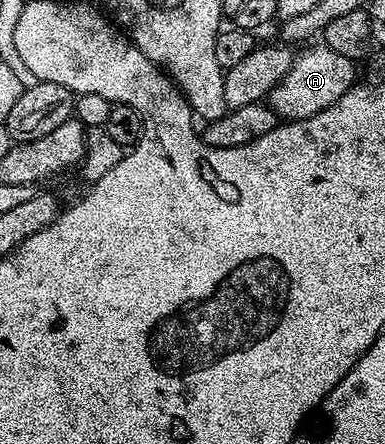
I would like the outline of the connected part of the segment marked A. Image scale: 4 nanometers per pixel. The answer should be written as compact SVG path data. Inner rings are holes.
M323 45L309 46L292 60L292 68L282 77L280 84L274 88L266 100L274 114L284 121L314 117L314 113L322 113L334 101L338 101L357 82L357 64L350 57L342 57L342 53L334 53L334 49Z

